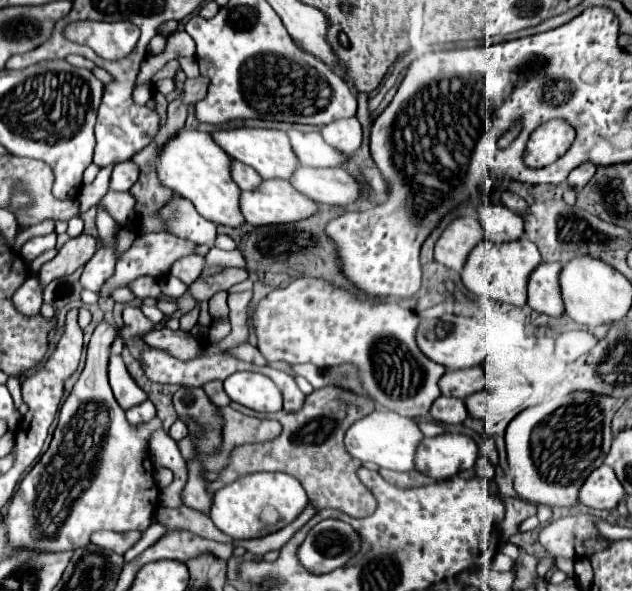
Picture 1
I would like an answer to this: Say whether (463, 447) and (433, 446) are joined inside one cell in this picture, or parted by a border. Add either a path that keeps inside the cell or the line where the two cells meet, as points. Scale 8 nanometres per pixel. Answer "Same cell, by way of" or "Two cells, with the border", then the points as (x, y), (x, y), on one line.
Same cell, by way of (448, 447)

